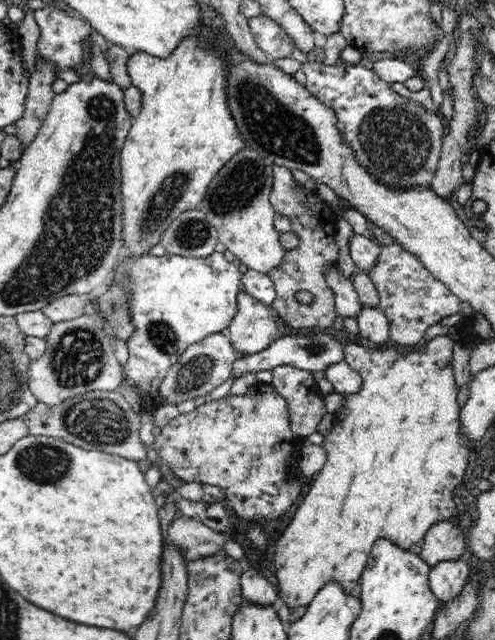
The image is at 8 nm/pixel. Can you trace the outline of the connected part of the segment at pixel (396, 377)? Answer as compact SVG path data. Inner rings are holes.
M438 335L426 340L424 347L418 350L398 350L396 346L387 348L372 348L360 345L360 343L349 343L344 346L344 361L348 363L361 376L360 388L352 394L343 395L343 405L339 411L333 414L333 425L331 431L324 435L323 447L327 452L327 459L324 466L319 470L314 481L309 481L305 492L302 495L303 501L295 510L292 524L286 528L282 537L274 544L274 556L278 582L280 582L280 593L288 607L304 606L310 604L312 598L320 591L320 588L328 584L327 580L334 579L347 589L353 592L358 589L359 578L364 567L367 566L370 552L380 538L392 540L393 544L408 550L409 546L416 545L424 540L426 532L430 530L437 520L456 519L457 512L454 509L452 496L460 484L468 476L468 462L470 462L471 448L462 432L462 421L460 421L460 404L458 404L458 384L454 377L452 368L452 348L455 341L448 335Z

